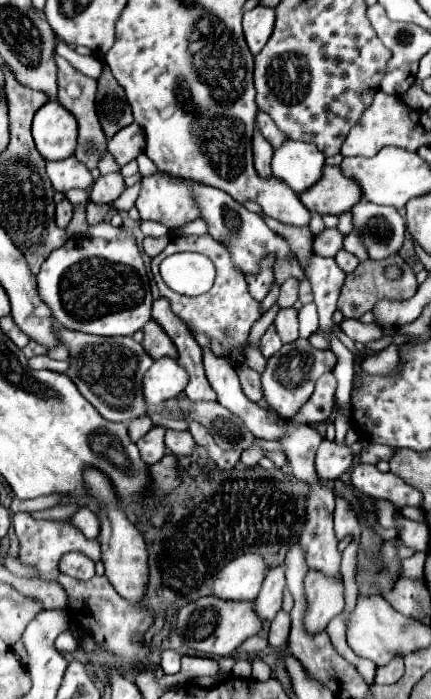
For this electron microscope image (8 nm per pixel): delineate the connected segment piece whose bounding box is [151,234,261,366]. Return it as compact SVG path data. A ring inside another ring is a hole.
M209 234L205 236L177 236L169 242L169 246L153 258L151 262L151 272L153 272L153 278L159 286L159 292L161 296L169 298L171 302L171 308L173 312L191 328L191 332L195 334L197 342L201 344L201 348L211 348L215 354L221 354L225 356L233 366L241 364L241 354L243 354L243 348L245 348L245 342L247 342L247 336L249 336L249 330L253 326L253 322L257 318L261 318L261 312L259 312L259 302L249 294L249 288L247 288L247 282L245 282L245 276L239 274L231 260L229 260L229 252L225 246L221 246L217 240L213 240ZM187 250L193 250L193 252L201 252L205 256L209 256L213 262L215 262L215 268L217 268L217 278L215 278L215 284L213 288L207 292L207 294L201 294L201 296L181 296L173 290L167 288L167 284L161 280L159 276L159 262L163 258L167 258L169 254L175 254L175 252L187 252Z

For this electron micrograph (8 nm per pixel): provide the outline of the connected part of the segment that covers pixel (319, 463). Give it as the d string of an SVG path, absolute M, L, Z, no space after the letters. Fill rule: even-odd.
M323 440L317 456L315 456L315 470L321 480L337 480L343 472L347 472L353 464L353 454L349 446L337 446L335 442Z

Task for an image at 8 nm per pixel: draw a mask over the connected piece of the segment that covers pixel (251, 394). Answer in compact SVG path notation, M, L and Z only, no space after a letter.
M241 366L239 368L239 380L241 380L241 388L245 392L245 396L253 402L259 402L263 398L261 392L261 382L259 382L259 372L255 372L249 366Z

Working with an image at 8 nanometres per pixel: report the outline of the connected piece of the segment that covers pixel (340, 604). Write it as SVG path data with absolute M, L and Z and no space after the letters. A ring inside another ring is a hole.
M309 570L305 576L305 598L307 610L303 624L307 632L325 630L329 620L341 614L341 610L345 608L343 586L315 570Z

